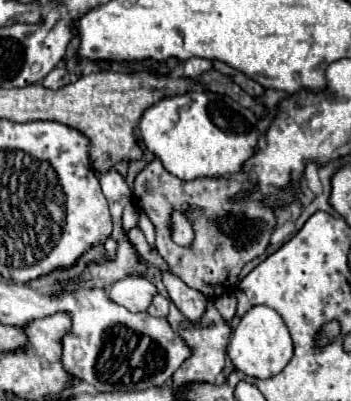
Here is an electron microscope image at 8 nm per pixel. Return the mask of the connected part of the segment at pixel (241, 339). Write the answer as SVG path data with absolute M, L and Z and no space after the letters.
M255 306L251 308L233 330L227 356L231 358L233 366L247 376L253 378L271 378L279 374L293 356L293 340L283 318L269 306Z

